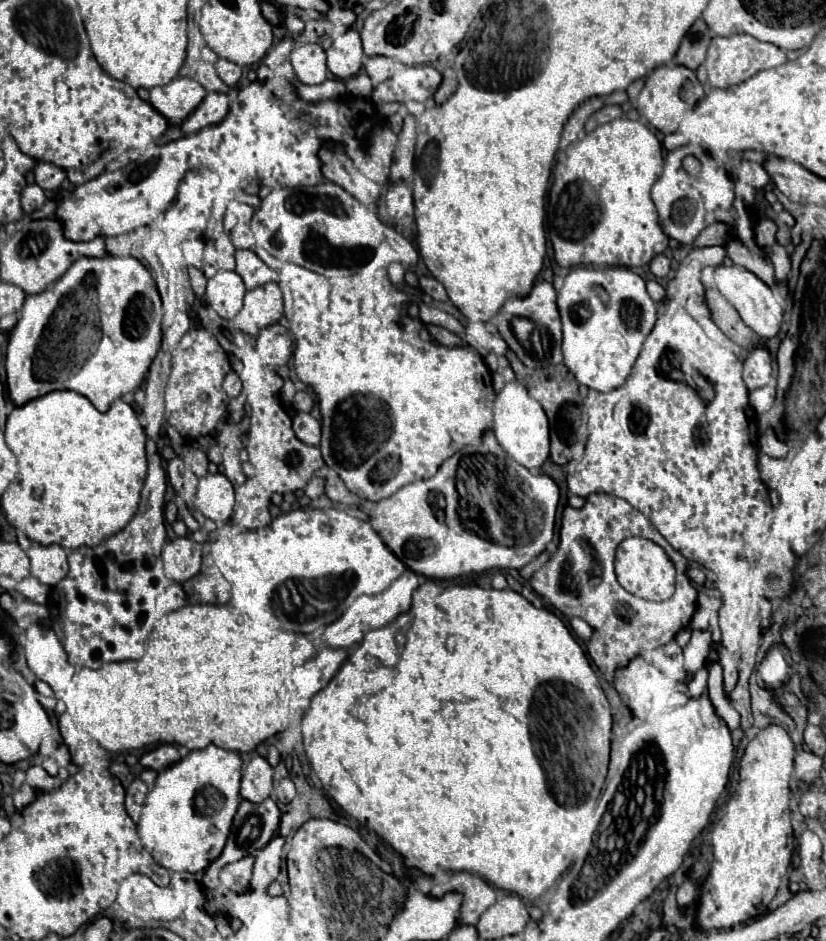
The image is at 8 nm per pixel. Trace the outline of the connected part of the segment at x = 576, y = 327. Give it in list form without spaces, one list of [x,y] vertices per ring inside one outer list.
[[[578,266],[566,274],[556,302],[564,330],[564,364],[574,378],[598,392],[624,386],[640,354],[642,340],[656,322],[656,302],[646,292],[646,282],[622,266]]]

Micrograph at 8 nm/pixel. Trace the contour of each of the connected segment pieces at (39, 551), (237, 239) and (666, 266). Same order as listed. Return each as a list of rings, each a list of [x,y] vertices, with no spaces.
[[[34,542],[28,550],[28,558],[30,558],[32,574],[46,586],[58,584],[68,574],[66,552],[58,544],[42,546]]]
[[[238,222],[236,228],[230,232],[230,236],[232,236],[232,242],[234,242],[236,248],[254,250],[254,246],[256,246],[256,240],[254,240],[254,236],[252,236],[252,228],[250,228],[248,224]]]
[[[664,254],[654,256],[654,260],[650,262],[650,272],[652,272],[656,278],[666,278],[666,276],[670,274],[670,260],[668,260]]]

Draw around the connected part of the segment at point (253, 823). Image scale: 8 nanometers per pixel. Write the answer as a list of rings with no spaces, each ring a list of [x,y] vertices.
[[[272,798],[260,802],[260,804],[252,804],[248,800],[242,800],[236,816],[234,816],[234,822],[232,822],[232,830],[228,834],[228,842],[226,842],[226,848],[224,852],[206,868],[200,884],[202,888],[206,890],[216,890],[220,886],[220,880],[218,880],[218,870],[230,862],[236,862],[236,860],[242,860],[244,856],[252,856],[256,854],[262,846],[266,846],[274,836],[276,836],[276,830],[278,830],[278,824],[280,824],[280,810],[276,806],[276,802]]]

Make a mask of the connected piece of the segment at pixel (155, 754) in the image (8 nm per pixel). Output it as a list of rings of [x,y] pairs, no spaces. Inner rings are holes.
[[[160,744],[142,756],[142,764],[156,772],[168,768],[168,764],[176,764],[176,760],[180,760],[180,752],[174,744]]]

